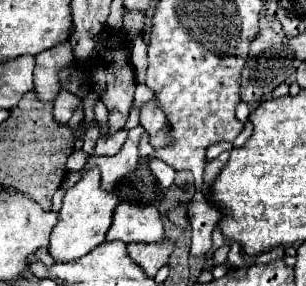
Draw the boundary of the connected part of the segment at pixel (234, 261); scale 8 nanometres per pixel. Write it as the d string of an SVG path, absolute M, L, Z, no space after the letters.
M232 242L230 244L230 251L228 253L227 262L232 268L240 268L244 266L244 259L239 243Z

